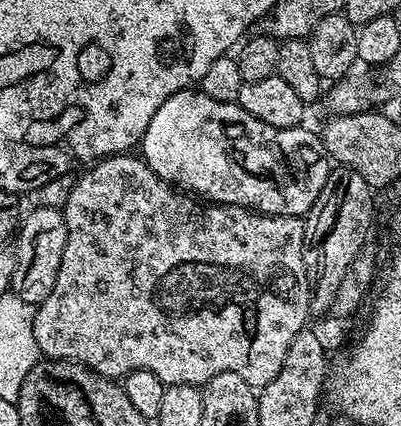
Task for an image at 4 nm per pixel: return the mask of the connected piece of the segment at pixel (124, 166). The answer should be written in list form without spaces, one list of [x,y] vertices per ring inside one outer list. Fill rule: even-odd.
[[[119,154],[99,159],[81,173],[82,177],[79,175],[74,181],[62,208],[68,242],[64,246],[64,258],[60,258],[60,274],[56,274],[56,286],[52,286],[52,294],[48,294],[48,298],[37,305],[34,314],[34,333],[39,353],[52,360],[74,360],[111,378],[125,378],[129,372],[143,368],[152,370],[152,374],[156,374],[156,378],[160,378],[167,386],[201,386],[216,378],[216,374],[231,372],[240,374],[244,382],[261,390],[265,384],[272,382],[272,378],[276,378],[276,374],[280,374],[284,358],[288,354],[288,346],[292,346],[292,338],[296,338],[296,334],[300,334],[300,330],[308,324],[310,280],[306,276],[302,253],[305,223],[296,216],[268,216],[238,205],[202,203],[178,191],[156,175],[141,157],[133,156],[135,155]]]

